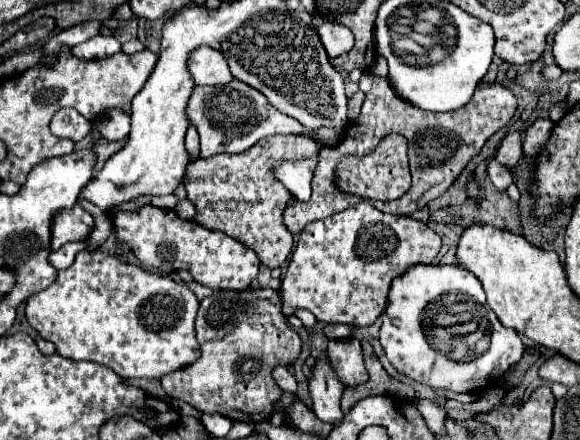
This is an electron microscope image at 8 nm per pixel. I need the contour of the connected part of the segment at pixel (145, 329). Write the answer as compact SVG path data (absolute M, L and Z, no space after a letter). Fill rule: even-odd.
M81 251L69 269L59 271L51 287L29 297L25 317L41 337L55 345L59 355L107 365L123 379L149 379L163 377L165 373L171 373L197 361L199 343L195 339L193 327L197 307L197 297L183 283L175 283L169 277L147 273L137 265L121 263L117 257L103 251Z

